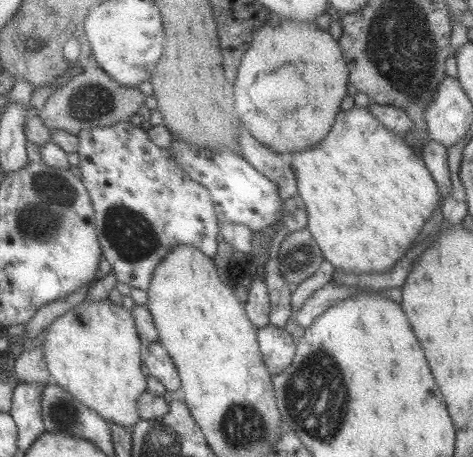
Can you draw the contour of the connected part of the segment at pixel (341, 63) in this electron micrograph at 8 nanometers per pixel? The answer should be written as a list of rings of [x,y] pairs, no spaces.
[[[270,17],[257,29],[257,32],[253,33],[253,39],[249,43],[247,50],[243,52],[237,74],[235,76],[235,82],[233,84],[233,108],[235,113],[239,114],[238,118],[245,124],[245,128],[249,130],[249,134],[261,142],[263,146],[271,149],[276,153],[294,153],[295,151],[301,151],[309,147],[317,145],[317,142],[321,142],[323,137],[329,132],[331,125],[333,124],[335,115],[340,111],[339,104],[343,96],[345,96],[345,88],[347,88],[348,82],[348,68],[345,59],[343,59],[343,53],[339,48],[338,41],[334,40],[327,31],[323,31],[317,27],[315,22],[303,22],[303,21],[292,21],[291,19],[281,19],[281,17]]]

